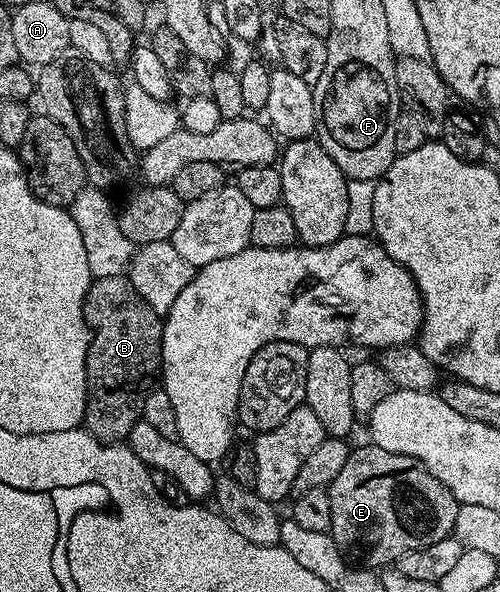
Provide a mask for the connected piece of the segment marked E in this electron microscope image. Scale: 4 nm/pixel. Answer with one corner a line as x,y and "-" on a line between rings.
374,445
366,446
359,448
356,446
351,452
349,461
345,461
345,465
341,468
341,473
337,473
337,477
333,477
329,488
331,508
333,509
333,521
329,533
335,538
335,544
347,556
348,560
368,569
387,569
398,564
399,559
405,557
405,553
409,553
413,549
421,549
425,545
434,545
436,541
448,538
454,532
460,503
455,500
453,493
449,493
449,489
445,489
445,485
441,485
441,481
437,481
437,477
433,477
433,473
429,473
429,469
425,469
421,460
405,457
401,453
389,453
389,449
381,449

